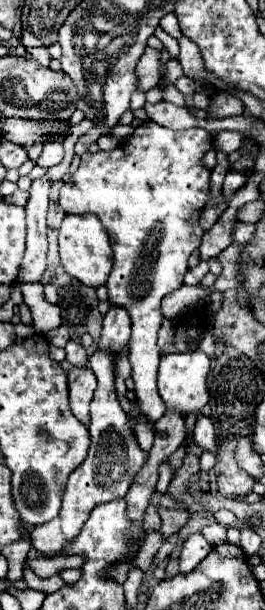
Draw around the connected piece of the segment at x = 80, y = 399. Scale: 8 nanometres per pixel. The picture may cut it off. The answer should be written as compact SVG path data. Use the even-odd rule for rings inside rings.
M61 362L63 370L69 378L69 404L71 412L83 422L89 422L89 404L93 400L93 392L97 388L97 378L91 368L75 368L69 362Z

